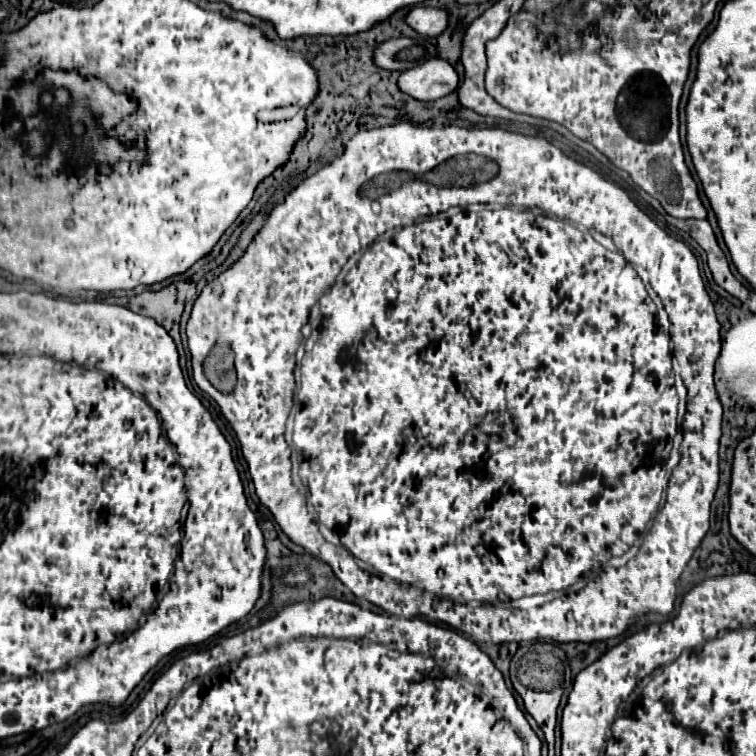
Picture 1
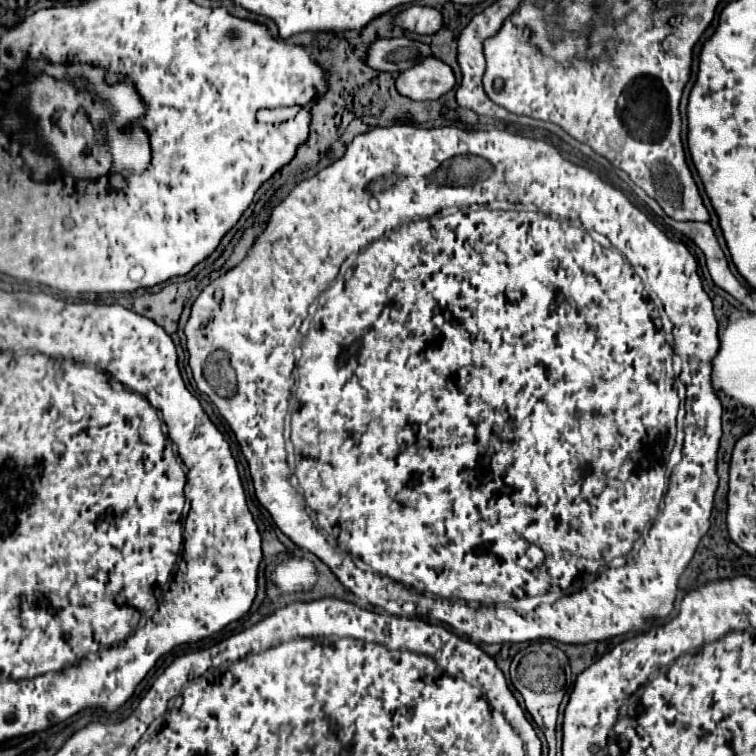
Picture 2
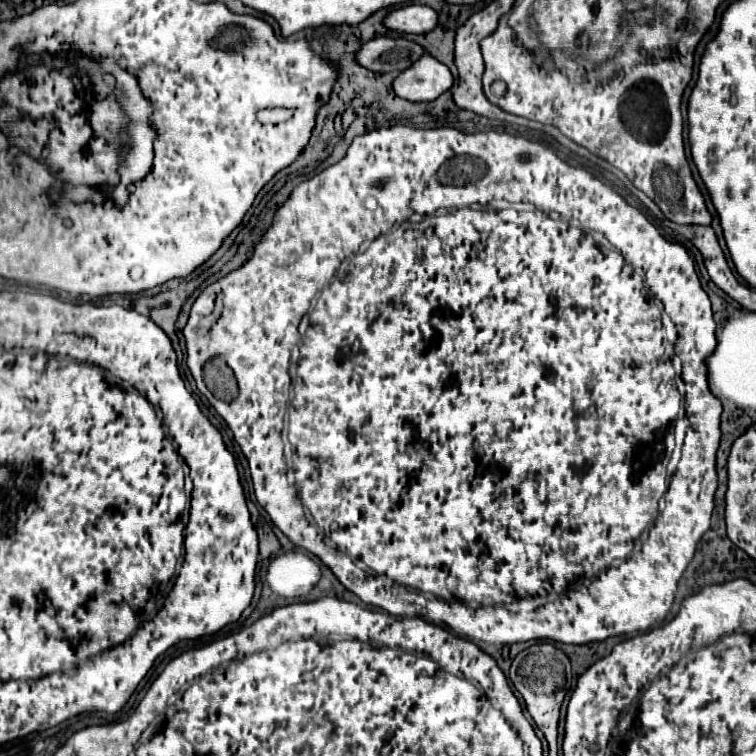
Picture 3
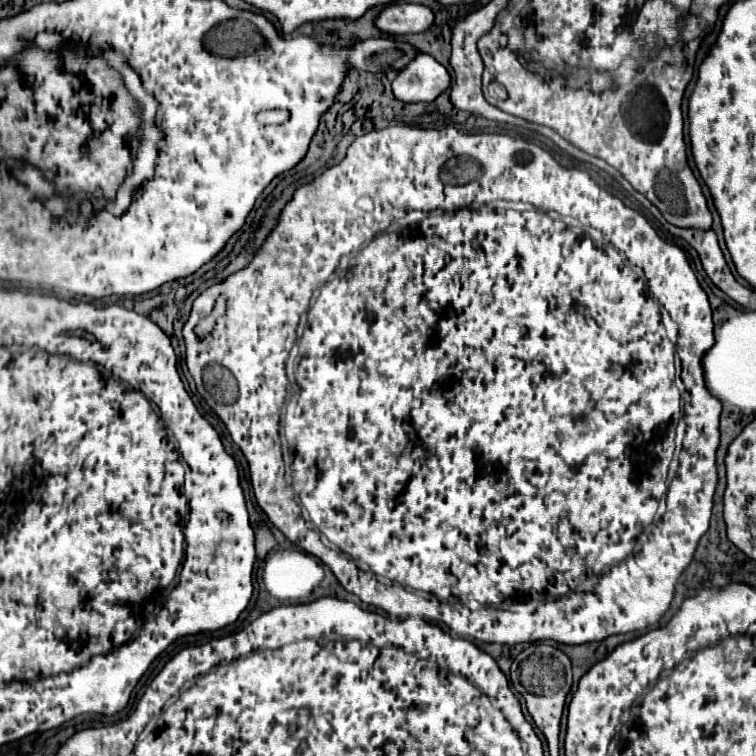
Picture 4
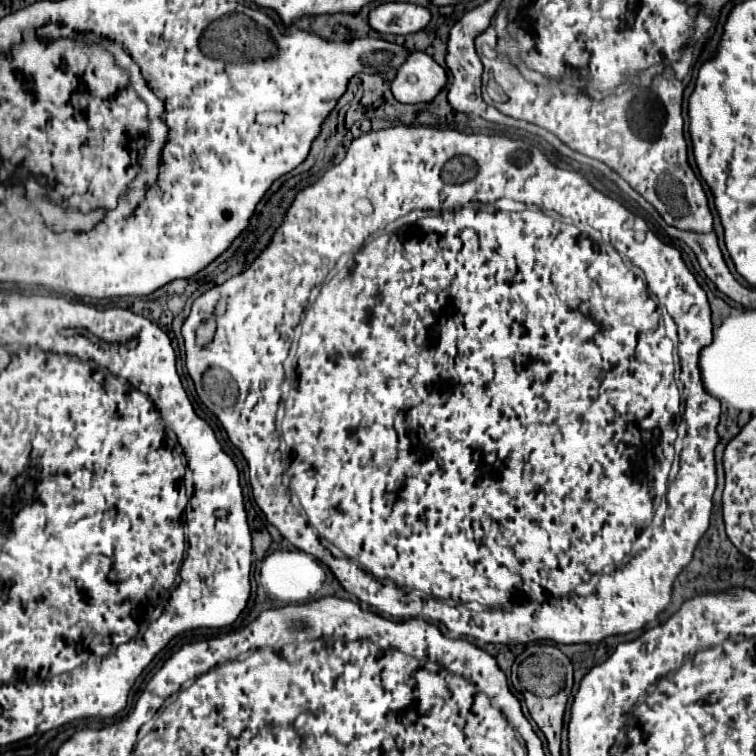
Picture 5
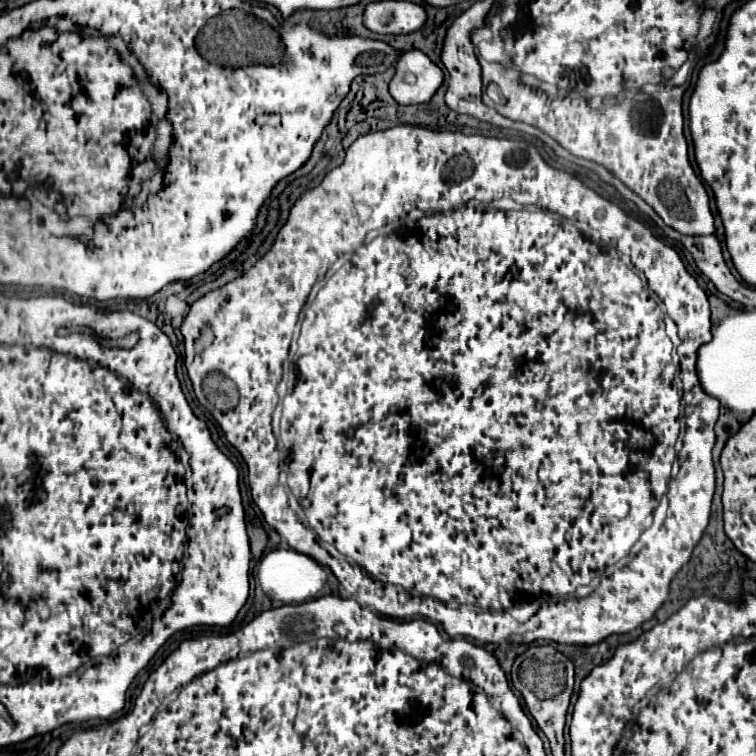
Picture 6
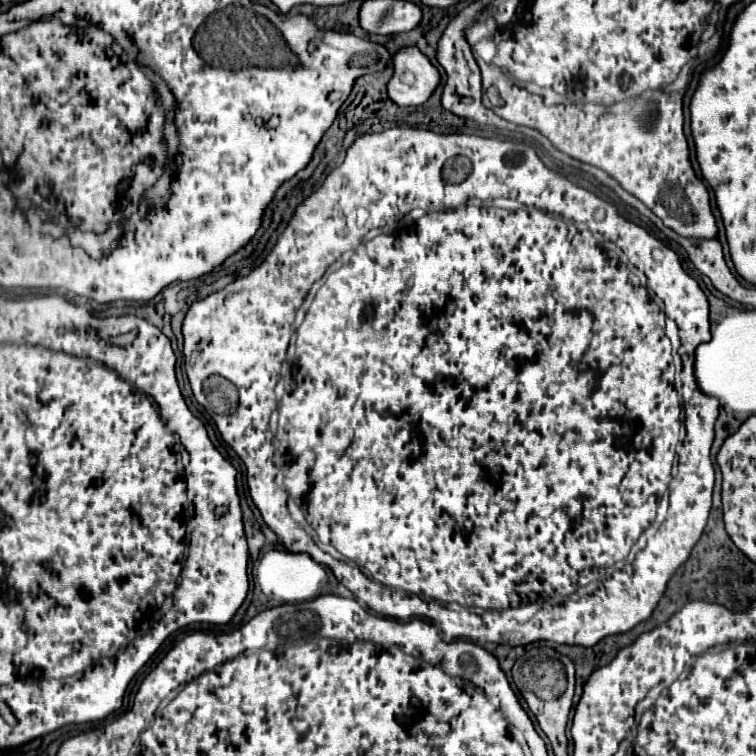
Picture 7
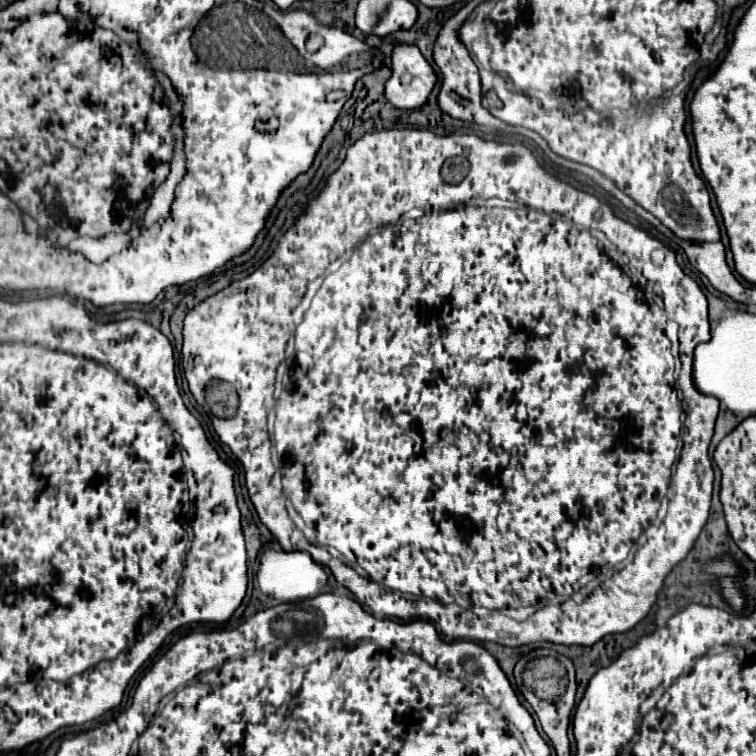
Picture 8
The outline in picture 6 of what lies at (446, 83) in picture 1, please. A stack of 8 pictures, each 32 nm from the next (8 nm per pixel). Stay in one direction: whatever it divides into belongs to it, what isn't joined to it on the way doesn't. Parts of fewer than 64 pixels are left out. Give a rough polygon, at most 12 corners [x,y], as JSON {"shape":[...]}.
{"shape":[[420,50],[396,66],[390,94],[398,104],[424,104],[444,72]]}

